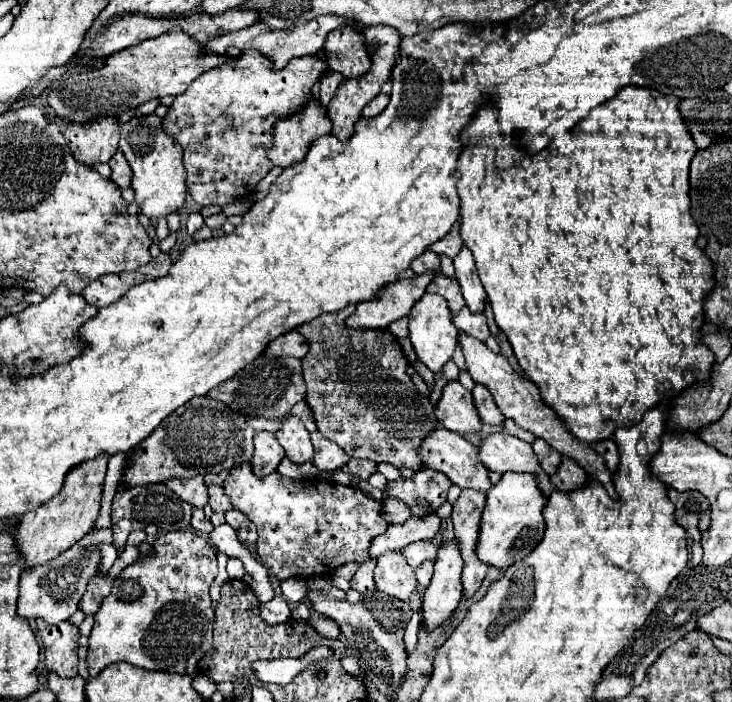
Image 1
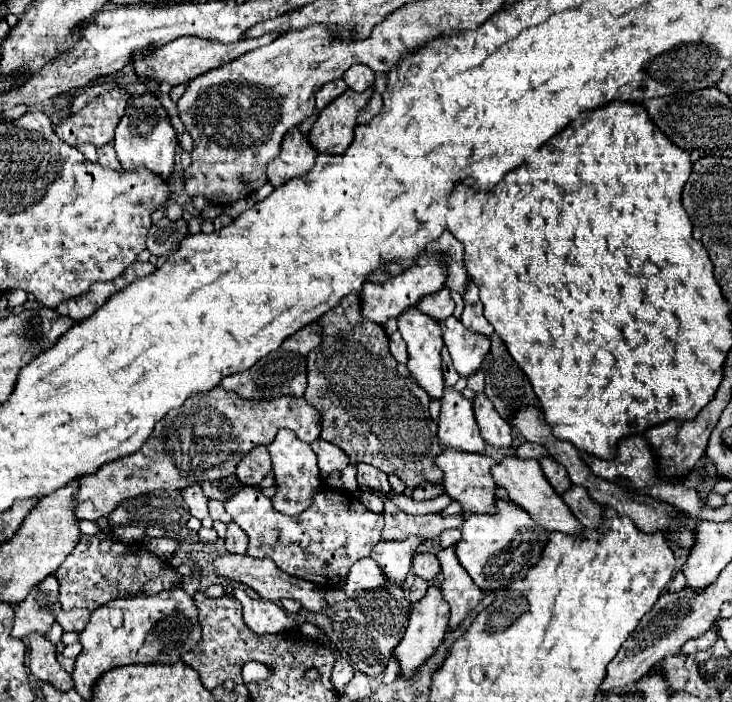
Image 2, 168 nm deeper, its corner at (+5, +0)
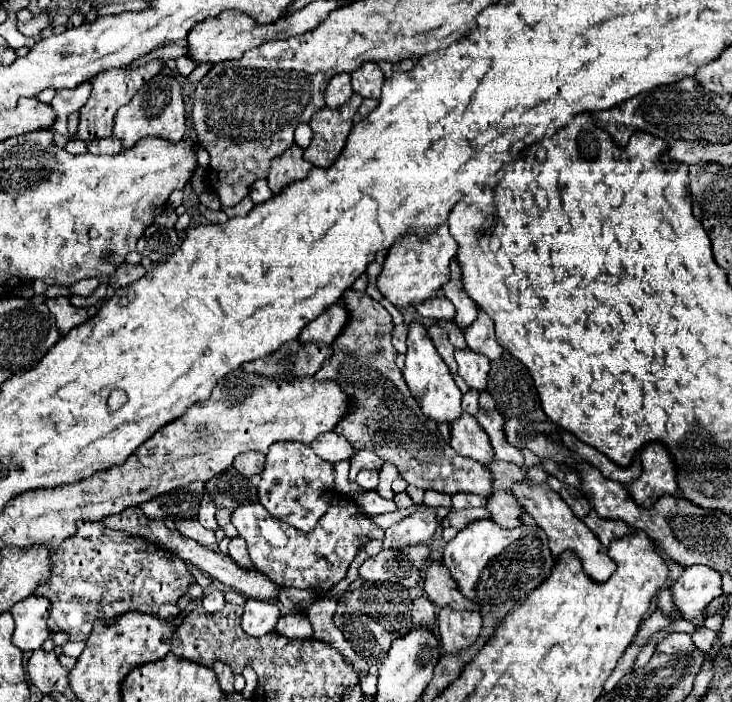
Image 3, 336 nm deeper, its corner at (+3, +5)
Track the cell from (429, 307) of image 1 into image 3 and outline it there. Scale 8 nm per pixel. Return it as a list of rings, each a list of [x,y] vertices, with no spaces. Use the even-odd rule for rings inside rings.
[[[411,323],[409,325],[409,337],[407,337],[407,361],[403,369],[405,383],[411,391],[411,395],[419,401],[421,411],[425,417],[433,419],[437,425],[441,423],[453,423],[455,419],[461,417],[461,391],[445,365],[445,361],[439,357],[433,341],[427,337],[427,329],[421,323]]]

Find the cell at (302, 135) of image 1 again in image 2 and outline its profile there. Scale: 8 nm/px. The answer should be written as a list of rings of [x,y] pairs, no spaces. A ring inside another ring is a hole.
[[[293,126],[281,142],[279,156],[271,160],[267,166],[269,182],[273,186],[281,186],[291,178],[309,172],[313,168],[317,154],[319,152],[311,146],[309,138],[301,132],[301,128]]]

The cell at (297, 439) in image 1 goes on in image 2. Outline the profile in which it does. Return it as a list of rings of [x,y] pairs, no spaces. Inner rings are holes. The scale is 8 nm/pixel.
[[[281,428],[275,436],[275,440],[269,444],[269,454],[273,462],[273,472],[277,480],[277,494],[273,496],[275,510],[283,514],[299,514],[311,504],[311,494],[321,486],[321,472],[317,468],[317,458],[311,446],[299,438],[287,428]]]

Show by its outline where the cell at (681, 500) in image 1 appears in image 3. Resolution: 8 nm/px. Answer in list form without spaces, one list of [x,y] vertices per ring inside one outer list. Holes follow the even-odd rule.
[[[661,589],[657,609],[659,609],[659,611],[665,615],[665,617],[671,617],[671,613],[675,611],[675,609],[673,609],[673,597],[671,597],[671,589]]]

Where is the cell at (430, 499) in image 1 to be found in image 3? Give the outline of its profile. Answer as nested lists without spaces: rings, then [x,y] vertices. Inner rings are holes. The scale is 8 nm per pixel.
[[[425,491],[425,505],[429,507],[445,507],[451,509],[451,497],[445,493],[433,493],[433,491]]]

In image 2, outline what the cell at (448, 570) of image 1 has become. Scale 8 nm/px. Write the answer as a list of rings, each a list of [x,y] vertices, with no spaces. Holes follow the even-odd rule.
[[[437,584],[429,586],[427,594],[413,606],[411,610],[411,618],[409,618],[409,626],[407,626],[407,632],[403,636],[403,640],[397,644],[397,648],[393,650],[393,654],[397,656],[399,660],[399,666],[401,666],[401,674],[405,678],[411,678],[415,668],[421,666],[433,652],[435,648],[441,644],[443,640],[443,634],[445,634],[445,628],[449,624],[449,606],[447,602],[443,600],[443,592]]]

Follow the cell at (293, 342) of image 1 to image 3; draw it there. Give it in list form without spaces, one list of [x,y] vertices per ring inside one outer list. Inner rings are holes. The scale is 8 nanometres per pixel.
[[[335,303],[327,307],[315,321],[305,325],[305,329],[299,335],[299,341],[321,341],[331,345],[337,339],[337,335],[341,335],[347,321],[349,311],[345,309],[343,303]]]

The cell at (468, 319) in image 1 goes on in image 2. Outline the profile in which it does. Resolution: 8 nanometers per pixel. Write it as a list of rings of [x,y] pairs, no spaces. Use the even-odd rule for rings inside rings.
[[[449,316],[445,320],[443,340],[453,358],[453,366],[461,376],[473,374],[481,366],[491,346],[487,336],[465,328],[463,322],[455,316]]]

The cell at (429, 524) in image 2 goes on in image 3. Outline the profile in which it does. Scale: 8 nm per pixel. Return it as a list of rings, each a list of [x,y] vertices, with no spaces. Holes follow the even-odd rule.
[[[479,507],[479,509],[463,509],[463,511],[455,511],[455,509],[453,509],[453,511],[443,519],[443,527],[453,525],[453,527],[457,527],[457,529],[463,529],[463,527],[467,527],[469,523],[479,521],[479,519],[491,519],[491,517],[489,517],[489,509],[483,509],[483,507]]]

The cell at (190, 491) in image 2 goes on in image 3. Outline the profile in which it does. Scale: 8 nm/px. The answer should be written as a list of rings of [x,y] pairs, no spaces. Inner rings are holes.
[[[205,493],[203,501],[201,501],[201,509],[199,509],[199,523],[201,523],[205,529],[211,529],[211,531],[217,531],[217,529],[219,529],[219,525],[217,525],[217,521],[215,521],[215,511],[217,511],[217,507],[213,505],[211,497]]]

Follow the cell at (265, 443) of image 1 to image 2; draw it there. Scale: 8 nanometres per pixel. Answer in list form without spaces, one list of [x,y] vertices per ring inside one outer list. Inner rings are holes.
[[[255,446],[237,466],[237,478],[243,484],[255,486],[271,472],[271,458],[267,446]]]

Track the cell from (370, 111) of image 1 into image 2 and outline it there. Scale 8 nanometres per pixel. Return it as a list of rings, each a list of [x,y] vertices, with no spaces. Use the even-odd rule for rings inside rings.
[[[379,92],[373,94],[373,98],[369,100],[369,104],[359,112],[359,118],[357,118],[357,124],[367,124],[375,114],[381,112],[381,106],[383,106],[383,98]]]

